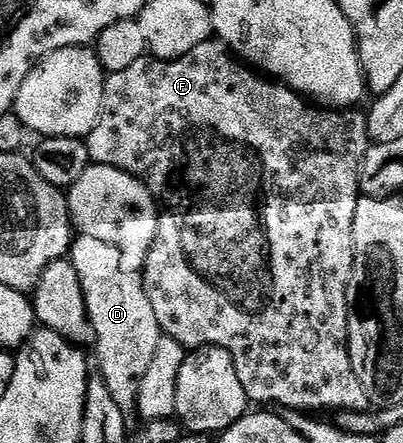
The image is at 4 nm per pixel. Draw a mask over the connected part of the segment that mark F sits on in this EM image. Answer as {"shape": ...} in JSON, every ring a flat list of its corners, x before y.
{"shape":[[211,39,200,43,200,47,192,47,188,55,178,57,175,61,159,61,144,55,132,63,132,67,109,74,105,78,98,122,85,138,85,143,93,164,116,167,131,173,133,177,139,177,158,203,160,212,156,239,152,239,141,275,148,303,152,303,152,311,156,311,158,326,165,336,176,339,176,343,188,351,211,347,228,351,247,398,251,402,259,401,262,404,259,406,270,407,275,401,283,410,309,411,314,415,321,414,321,409,364,413,371,408,368,391,364,391,360,379,356,379,356,371,350,362,350,307,346,294,354,266,352,227,362,187,362,164,372,144,365,112,357,108,319,107,287,85,259,75,253,68,243,64,221,41]]}

